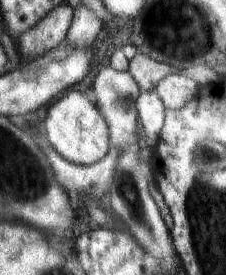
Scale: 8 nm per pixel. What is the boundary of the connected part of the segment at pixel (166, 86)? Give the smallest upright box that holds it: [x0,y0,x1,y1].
[154,72,199,110]

